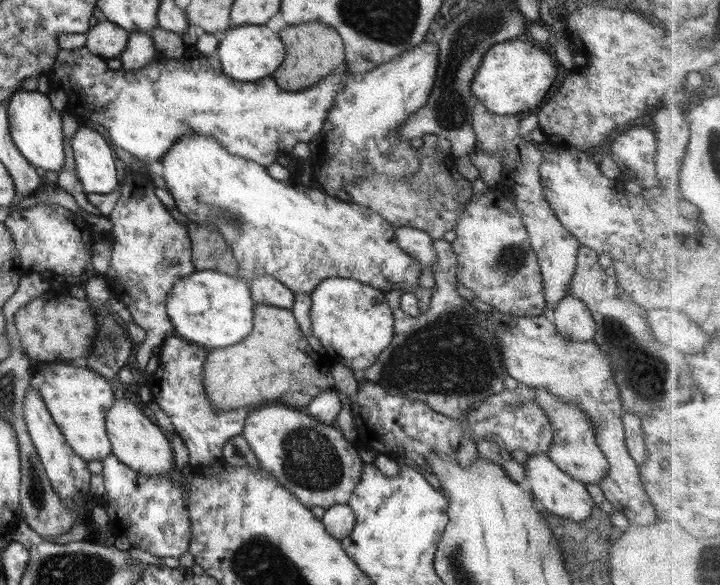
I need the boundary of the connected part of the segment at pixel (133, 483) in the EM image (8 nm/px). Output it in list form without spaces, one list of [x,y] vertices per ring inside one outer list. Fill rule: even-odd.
[[[110,453],[101,460],[105,492],[101,509],[109,516],[109,534],[113,539],[126,536],[133,548],[140,548],[152,556],[180,558],[189,550],[191,540],[190,517],[184,502],[185,487],[166,475],[142,475],[125,466]]]

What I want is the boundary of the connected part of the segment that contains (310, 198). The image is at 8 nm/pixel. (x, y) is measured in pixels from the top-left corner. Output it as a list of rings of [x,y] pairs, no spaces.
[[[190,135],[180,137],[168,149],[168,152],[164,153],[161,158],[163,166],[163,179],[166,183],[166,190],[172,194],[178,210],[181,212],[186,223],[192,224],[213,224],[217,228],[217,232],[220,232],[227,244],[232,247],[234,257],[240,266],[238,271],[238,278],[244,279],[247,282],[253,280],[258,276],[268,275],[272,276],[278,281],[288,285],[288,288],[296,293],[311,293],[322,280],[326,280],[332,277],[348,277],[354,280],[359,280],[362,284],[368,284],[372,288],[380,289],[382,292],[390,292],[391,290],[399,290],[400,292],[414,293],[419,289],[419,277],[422,274],[422,264],[416,261],[412,256],[409,256],[400,245],[396,242],[395,226],[390,222],[384,220],[382,216],[379,216],[377,212],[372,211],[370,208],[359,206],[358,204],[351,204],[347,199],[339,199],[338,197],[329,196],[328,193],[322,192],[322,190],[315,190],[312,192],[300,192],[300,188],[296,186],[293,179],[288,181],[278,181],[268,173],[267,167],[258,164],[252,160],[244,159],[240,156],[231,155],[226,151],[224,146],[218,144],[218,139],[212,136],[206,135]]]

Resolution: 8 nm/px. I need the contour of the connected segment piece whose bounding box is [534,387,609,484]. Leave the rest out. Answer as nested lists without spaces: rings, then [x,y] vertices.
[[[536,387],[534,392],[536,392],[534,393],[536,402],[544,410],[544,414],[550,418],[554,428],[553,441],[547,452],[548,458],[556,463],[563,472],[584,484],[599,483],[606,475],[609,465],[604,452],[596,443],[596,429],[592,425],[588,413],[584,409],[580,409],[578,403],[568,403],[562,397],[558,397],[542,387]]]

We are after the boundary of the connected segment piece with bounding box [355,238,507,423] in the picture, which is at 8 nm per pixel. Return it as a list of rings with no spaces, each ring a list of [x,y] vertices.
[[[433,239],[438,261],[433,270],[436,290],[428,309],[418,316],[394,308],[394,337],[380,353],[378,360],[363,371],[356,371],[357,380],[368,380],[382,386],[388,394],[420,400],[458,423],[466,420],[468,408],[480,404],[488,396],[504,390],[506,369],[502,365],[500,341],[486,317],[486,311],[476,310],[456,289],[457,255],[451,243]]]

